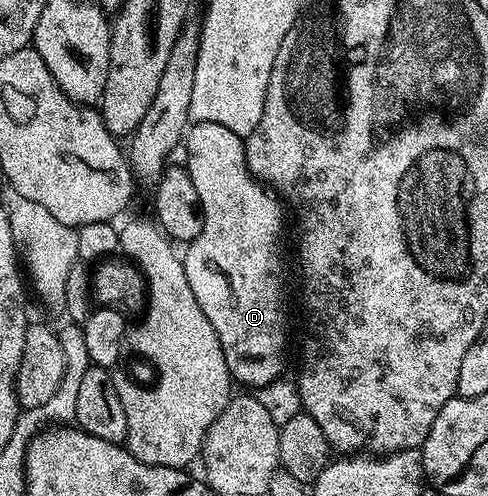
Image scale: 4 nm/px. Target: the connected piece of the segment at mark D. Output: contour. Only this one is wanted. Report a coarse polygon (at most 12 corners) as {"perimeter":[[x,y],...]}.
{"perimeter":[[189,129],[182,261],[241,387],[283,375],[285,207],[241,135]]}

